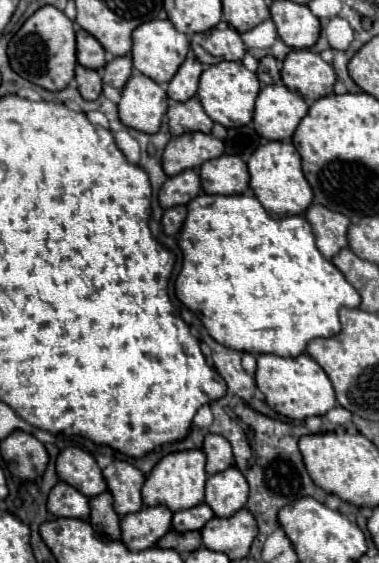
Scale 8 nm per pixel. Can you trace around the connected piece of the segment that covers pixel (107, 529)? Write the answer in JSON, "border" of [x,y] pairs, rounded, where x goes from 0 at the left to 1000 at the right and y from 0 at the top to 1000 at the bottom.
{"border":[[[290,874],[237,885],[237,934],[264,941],[285,959],[317,959],[317,920],[296,902]]]}

